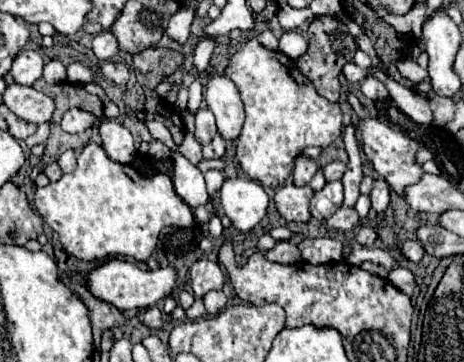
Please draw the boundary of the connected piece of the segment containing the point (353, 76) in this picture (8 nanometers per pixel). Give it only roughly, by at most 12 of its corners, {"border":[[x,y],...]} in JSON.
{"border":[[346,63],[342,73],[350,83],[360,83],[366,71],[356,63]]}

